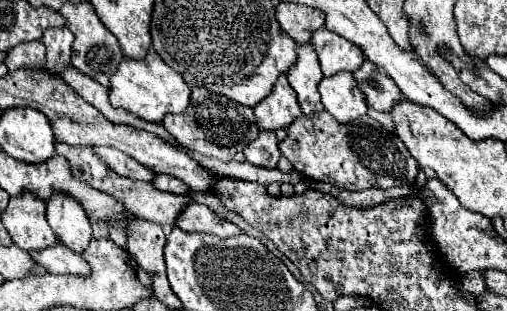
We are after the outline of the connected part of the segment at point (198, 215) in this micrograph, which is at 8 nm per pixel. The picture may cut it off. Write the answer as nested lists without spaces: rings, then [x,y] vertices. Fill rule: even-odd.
[[[191,201],[191,205],[187,205],[187,209],[183,209],[183,213],[179,215],[177,227],[183,231],[201,231],[201,233],[211,233],[217,237],[231,237],[231,235],[239,235],[239,227],[217,217],[207,205],[195,203]]]

